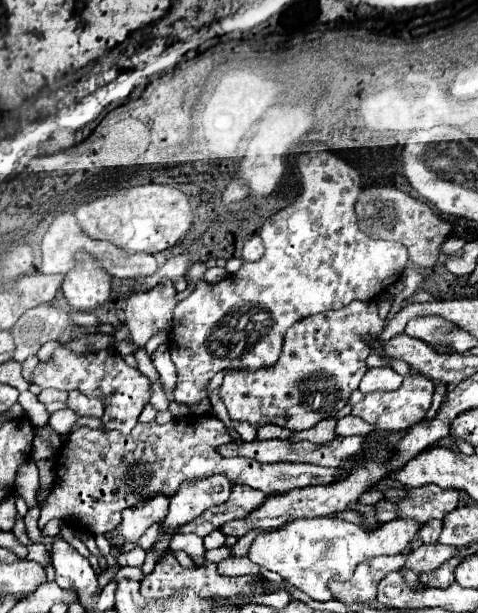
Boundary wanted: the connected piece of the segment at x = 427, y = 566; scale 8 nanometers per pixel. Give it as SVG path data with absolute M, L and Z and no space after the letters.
M422 544L416 550L408 552L404 570L412 572L432 572L440 564L444 564L448 558L452 558L458 552L458 548L444 548L442 544Z

